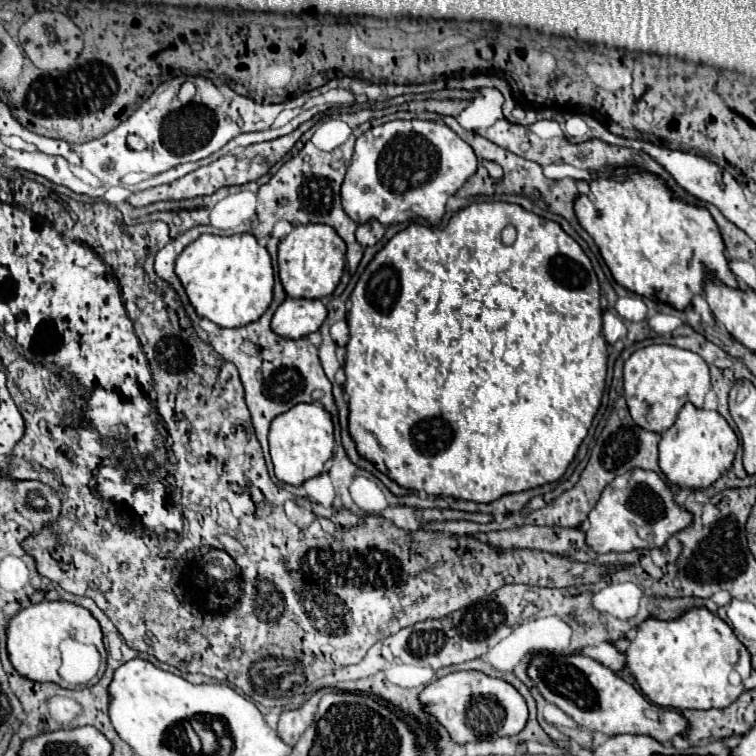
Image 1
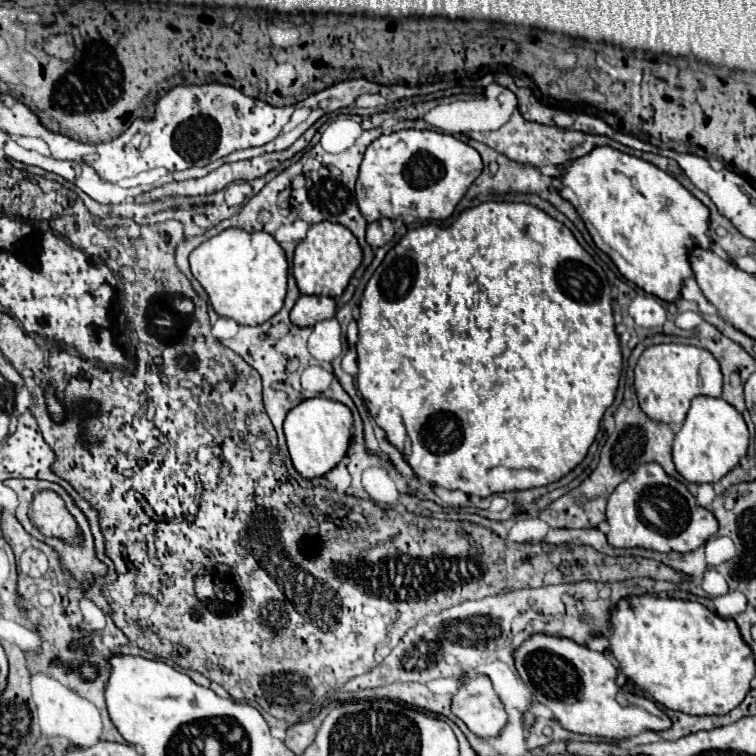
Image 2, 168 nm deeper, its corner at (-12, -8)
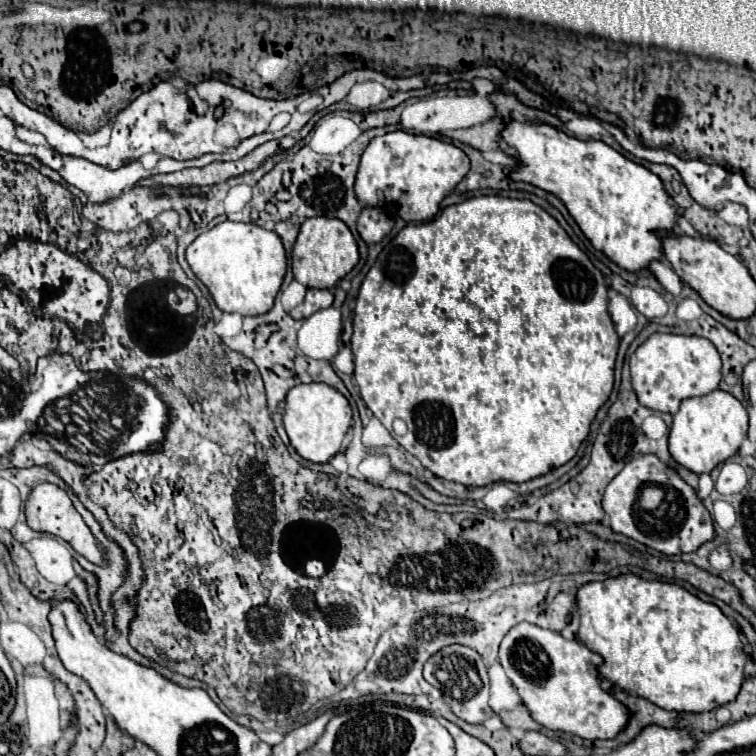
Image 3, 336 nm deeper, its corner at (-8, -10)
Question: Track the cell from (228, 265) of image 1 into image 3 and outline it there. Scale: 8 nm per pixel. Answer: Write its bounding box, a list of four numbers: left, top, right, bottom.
[186,220,286,316]

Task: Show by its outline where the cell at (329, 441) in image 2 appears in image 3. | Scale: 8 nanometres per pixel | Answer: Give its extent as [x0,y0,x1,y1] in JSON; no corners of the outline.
[284,382,352,464]

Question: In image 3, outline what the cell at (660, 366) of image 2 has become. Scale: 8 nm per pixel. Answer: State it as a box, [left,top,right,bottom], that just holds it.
[630,332,722,414]

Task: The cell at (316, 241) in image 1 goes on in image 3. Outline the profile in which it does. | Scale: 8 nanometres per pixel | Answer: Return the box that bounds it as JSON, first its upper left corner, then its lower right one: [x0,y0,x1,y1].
[292,216,358,290]

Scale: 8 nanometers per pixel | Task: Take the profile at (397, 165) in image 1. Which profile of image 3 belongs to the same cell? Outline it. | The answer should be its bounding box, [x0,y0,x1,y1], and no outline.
[356,130,468,222]

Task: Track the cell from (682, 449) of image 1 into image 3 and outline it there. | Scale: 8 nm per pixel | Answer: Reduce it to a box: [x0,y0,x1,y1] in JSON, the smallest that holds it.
[670,388,748,474]

